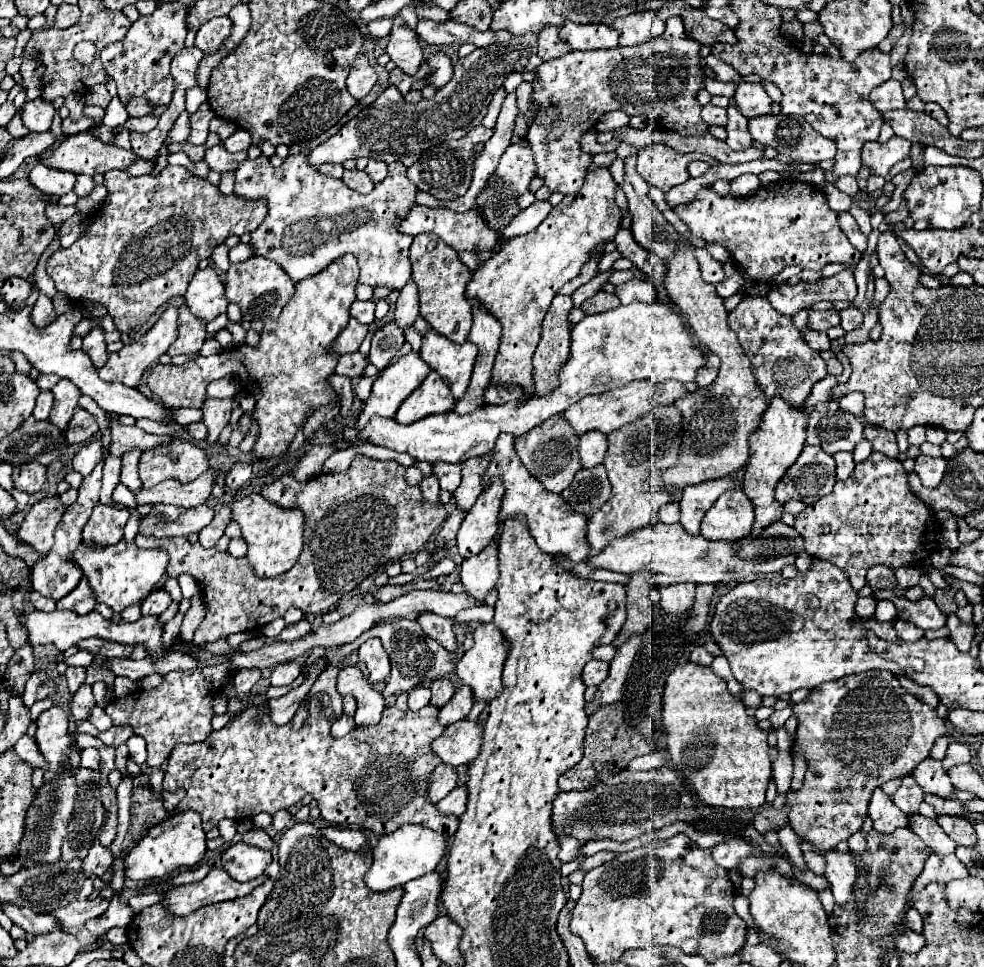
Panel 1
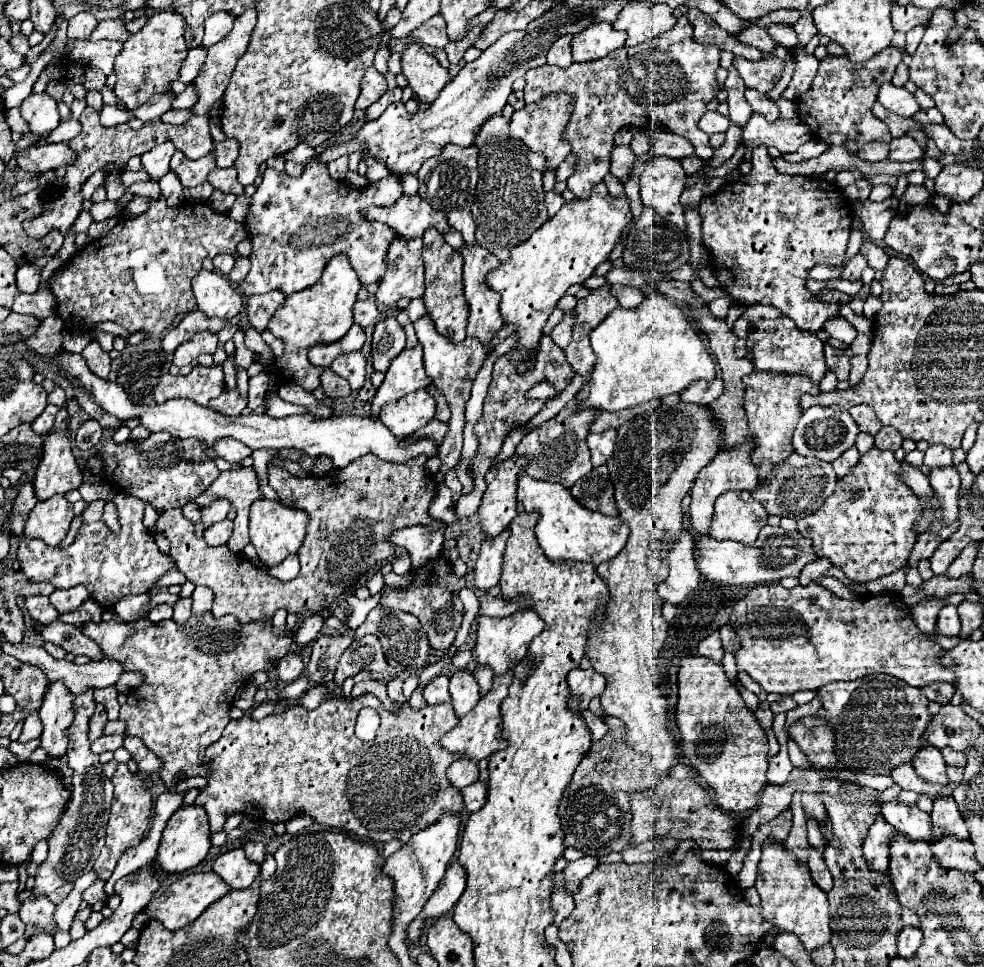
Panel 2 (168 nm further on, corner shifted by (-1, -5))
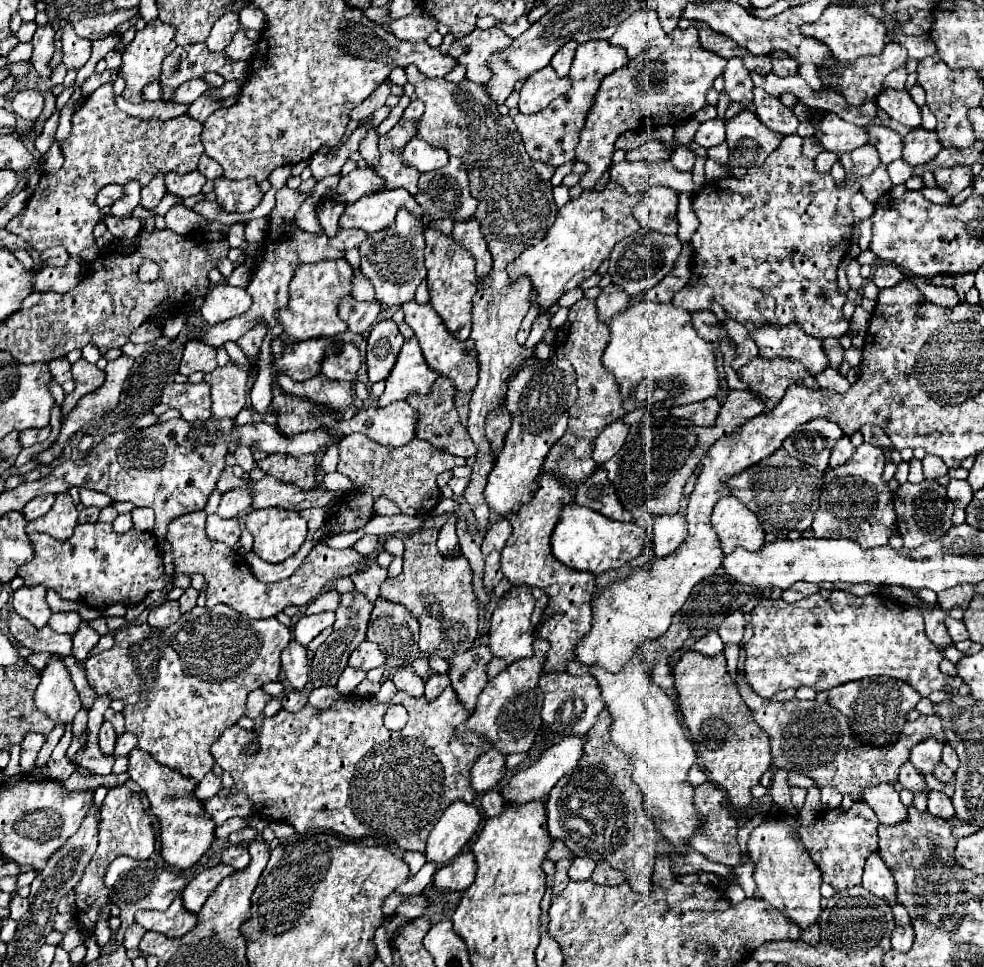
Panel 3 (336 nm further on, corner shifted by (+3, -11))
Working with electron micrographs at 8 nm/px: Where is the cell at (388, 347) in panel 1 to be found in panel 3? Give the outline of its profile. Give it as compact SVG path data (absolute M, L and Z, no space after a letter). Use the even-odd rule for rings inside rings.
M393 320L377 322L367 340L367 368L369 382L385 380L403 346L403 336Z

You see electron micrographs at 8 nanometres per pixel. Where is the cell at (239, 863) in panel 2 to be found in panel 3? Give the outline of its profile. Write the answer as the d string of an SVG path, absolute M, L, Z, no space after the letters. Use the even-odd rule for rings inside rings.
M217 864L205 872L201 872L197 878L193 878L185 890L183 890L183 904L191 912L199 912L205 900L213 894L213 890L221 884L223 878L231 876L235 872L233 866L229 864Z

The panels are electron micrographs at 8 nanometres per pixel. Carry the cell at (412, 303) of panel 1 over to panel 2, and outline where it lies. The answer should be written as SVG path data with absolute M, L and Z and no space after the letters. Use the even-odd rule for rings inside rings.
M397 238L389 246L389 268L379 282L377 300L415 300L425 292L425 274L421 258L423 240L405 240Z

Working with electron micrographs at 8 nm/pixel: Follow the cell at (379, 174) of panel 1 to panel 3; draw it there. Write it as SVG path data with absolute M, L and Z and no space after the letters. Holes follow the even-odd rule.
M369 130L369 134L363 138L363 142L359 146L359 154L367 162L367 166L373 166L373 168L379 166L379 150L377 150L377 134L375 134L375 130Z

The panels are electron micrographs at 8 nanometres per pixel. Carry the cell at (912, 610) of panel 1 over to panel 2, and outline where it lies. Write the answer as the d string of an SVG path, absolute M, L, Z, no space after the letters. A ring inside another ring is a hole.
M943 606L939 612L939 620L937 620L937 630L943 636L959 636L961 632L961 620L957 616L957 608L955 606Z

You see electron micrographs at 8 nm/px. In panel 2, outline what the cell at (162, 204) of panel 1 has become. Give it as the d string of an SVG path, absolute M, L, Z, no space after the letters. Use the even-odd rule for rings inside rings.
M165 198L151 200L151 208L145 214L119 220L107 236L89 242L67 266L53 272L47 284L57 300L57 316L63 320L67 332L89 332L97 324L111 320L121 324L129 334L147 332L149 338L159 336L177 316L197 308L191 280L203 270L201 262L205 258L215 258L217 254L233 254L243 238L247 238L243 224L233 222L227 214L213 212L207 204L181 204L173 210L167 206Z

